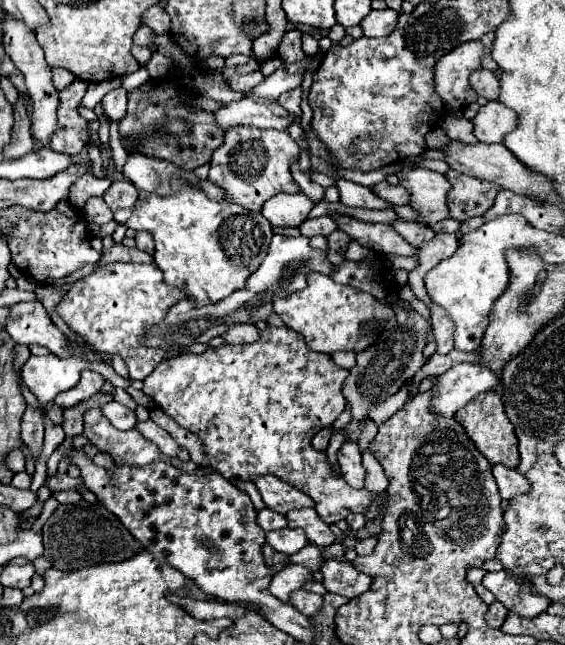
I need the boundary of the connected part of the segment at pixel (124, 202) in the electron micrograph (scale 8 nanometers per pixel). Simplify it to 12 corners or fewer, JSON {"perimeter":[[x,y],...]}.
{"perimeter":[[113,181],[103,201],[111,211],[133,207],[137,189],[131,181]]}

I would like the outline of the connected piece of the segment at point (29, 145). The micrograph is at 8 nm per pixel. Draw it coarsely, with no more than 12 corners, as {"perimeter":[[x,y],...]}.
{"perimeter":[[25,103],[15,107],[11,143],[3,151],[5,161],[33,151],[33,137]]}

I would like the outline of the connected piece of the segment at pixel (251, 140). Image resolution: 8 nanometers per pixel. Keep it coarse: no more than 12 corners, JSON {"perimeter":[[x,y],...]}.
{"perimeter":[[231,127],[209,179],[257,213],[301,191],[287,131]]}

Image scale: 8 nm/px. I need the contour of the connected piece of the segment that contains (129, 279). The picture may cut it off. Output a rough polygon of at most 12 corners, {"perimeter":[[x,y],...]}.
{"perimeter":[[109,263],[57,305],[69,329],[145,379],[139,335],[183,299],[155,265]]}

